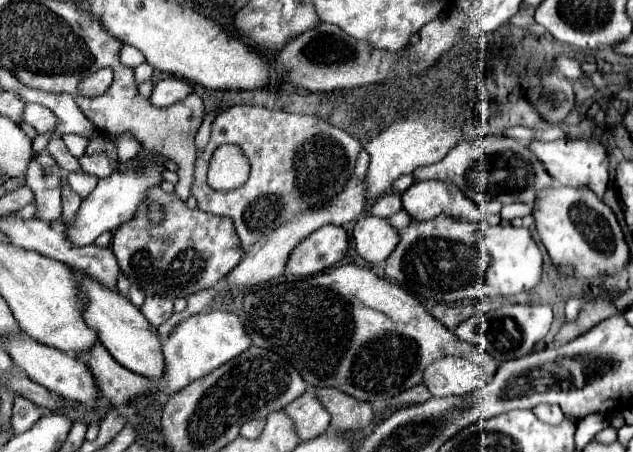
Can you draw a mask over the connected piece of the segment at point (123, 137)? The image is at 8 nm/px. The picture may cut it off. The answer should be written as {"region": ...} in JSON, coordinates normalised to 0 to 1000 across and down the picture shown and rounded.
{"region":[[[190,296],[190,301],[180,301],[180,319],[183,319],[183,332],[186,332],[186,350],[190,358],[202,358],[209,354],[218,332],[221,332],[221,314],[215,314],[215,305],[205,296]]]}

